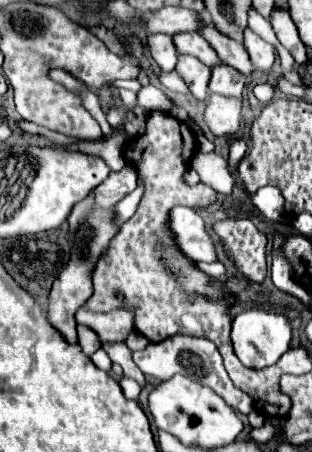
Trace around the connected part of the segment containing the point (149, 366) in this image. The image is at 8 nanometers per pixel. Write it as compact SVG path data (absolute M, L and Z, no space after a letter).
M178 334L178 336L166 338L158 344L150 344L140 352L134 352L134 362L146 376L152 376L156 380L168 380L174 374L184 374L200 384L206 384L208 388L214 388L214 392L218 392L234 410L238 410L244 416L254 410L254 400L250 400L250 396L246 396L246 392L242 392L240 388L236 388L232 384L232 380L228 378L228 374L222 366L222 356L220 356L218 348L214 346L214 342L210 342L206 338Z

